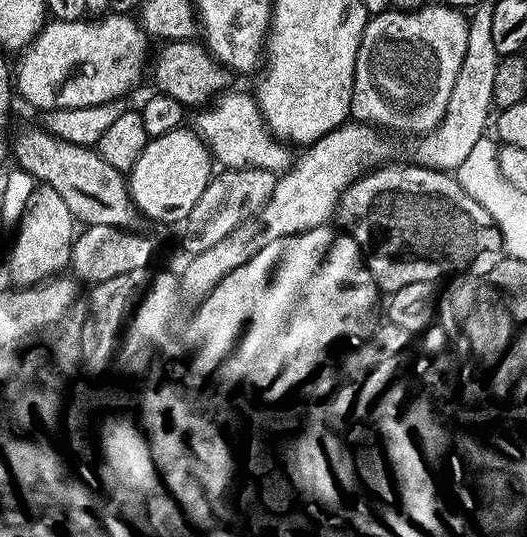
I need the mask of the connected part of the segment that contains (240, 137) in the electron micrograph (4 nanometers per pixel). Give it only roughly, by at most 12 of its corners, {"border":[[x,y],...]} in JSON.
{"border":[[231,91],[194,130],[220,166],[272,173],[293,153],[252,94]]}

